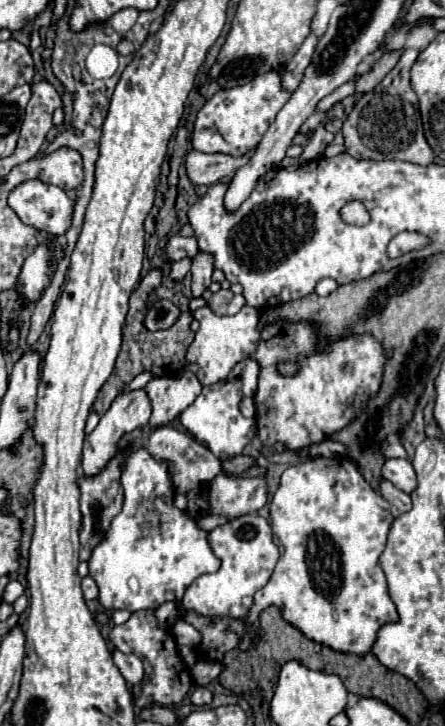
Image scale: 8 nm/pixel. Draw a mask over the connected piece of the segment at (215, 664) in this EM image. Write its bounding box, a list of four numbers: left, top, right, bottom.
[191,661,223,685]

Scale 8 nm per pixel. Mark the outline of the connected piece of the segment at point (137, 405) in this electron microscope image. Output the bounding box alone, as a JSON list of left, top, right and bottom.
[81,389,151,475]

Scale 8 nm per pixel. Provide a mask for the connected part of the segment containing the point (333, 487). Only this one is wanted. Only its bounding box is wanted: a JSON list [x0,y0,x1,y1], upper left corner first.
[183,457,397,661]

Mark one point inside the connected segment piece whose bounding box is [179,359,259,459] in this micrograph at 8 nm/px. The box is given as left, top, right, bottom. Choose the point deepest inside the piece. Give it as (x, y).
(214, 417)

